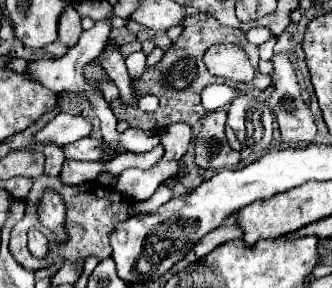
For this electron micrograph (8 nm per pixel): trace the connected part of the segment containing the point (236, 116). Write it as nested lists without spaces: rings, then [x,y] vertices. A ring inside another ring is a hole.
[[[239,95],[229,105],[227,125],[235,131],[243,149],[265,151],[273,141],[271,109],[253,95]]]

